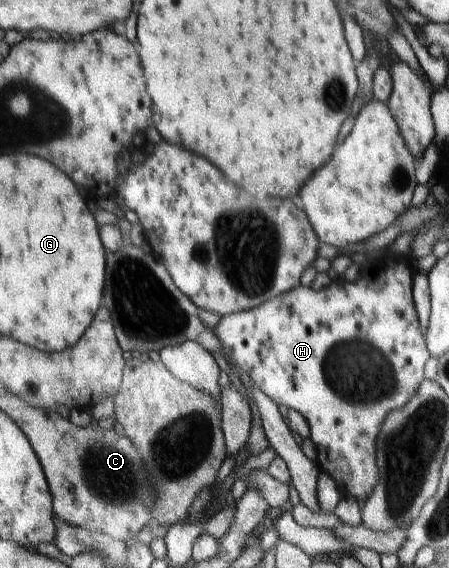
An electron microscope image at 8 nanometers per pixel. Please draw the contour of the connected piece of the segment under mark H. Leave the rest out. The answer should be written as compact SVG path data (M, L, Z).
M385 254L380 258L373 258L368 262L360 265L359 276L354 282L343 281L331 282L330 285L315 291L309 286L299 286L283 295L276 295L265 303L240 311L231 315L221 316L219 323L211 329L213 335L217 337L217 343L225 355L226 361L233 361L237 367L253 379L253 383L277 405L285 405L288 409L295 409L297 413L301 413L305 417L305 421L310 427L310 439L316 447L316 464L321 471L329 474L339 487L343 487L349 496L353 496L356 500L365 501L371 495L373 487L377 485L379 470L377 469L377 459L375 459L375 451L377 451L377 437L381 431L381 426L386 416L391 411L401 409L401 407L409 403L409 399L413 399L413 395L417 395L421 383L425 381L424 367L430 359L430 353L427 349L426 341L419 331L419 320L415 311L415 304L412 295L413 276L416 272L414 264L409 256Z

